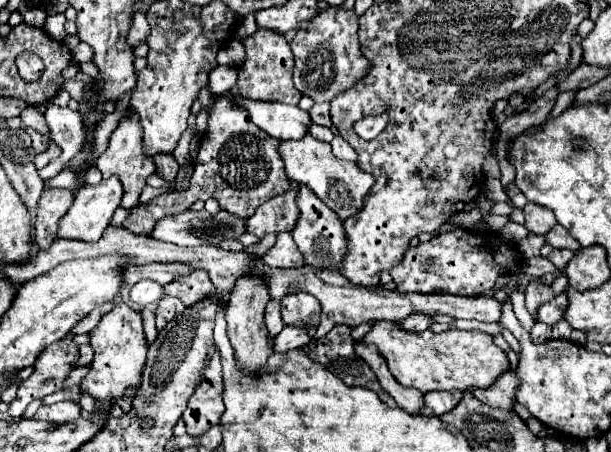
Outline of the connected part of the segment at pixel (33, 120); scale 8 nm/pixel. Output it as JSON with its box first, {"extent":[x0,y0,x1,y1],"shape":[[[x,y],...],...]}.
{"extent":[21,106,51,138],"shape":[[[27,106],[25,112],[21,112],[21,120],[23,120],[23,124],[25,124],[27,128],[33,128],[33,130],[37,130],[39,134],[45,134],[47,138],[51,136],[51,130],[49,130],[49,126],[47,126],[47,122],[45,122],[45,116],[39,114],[33,106]]]}

